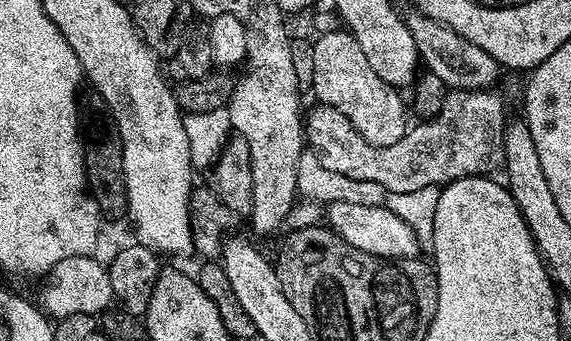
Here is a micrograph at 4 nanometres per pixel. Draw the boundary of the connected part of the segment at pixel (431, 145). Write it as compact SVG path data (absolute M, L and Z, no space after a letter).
M465 88L449 91L442 102L442 110L434 118L416 122L394 146L374 146L366 142L354 126L338 110L327 106L316 106L312 113L306 116L306 144L315 152L318 162L326 166L326 170L334 170L351 180L358 182L378 182L385 193L420 192L423 188L435 189L458 178L467 176L488 176L495 168L499 169L504 162L504 100L496 90L479 88L471 92Z

